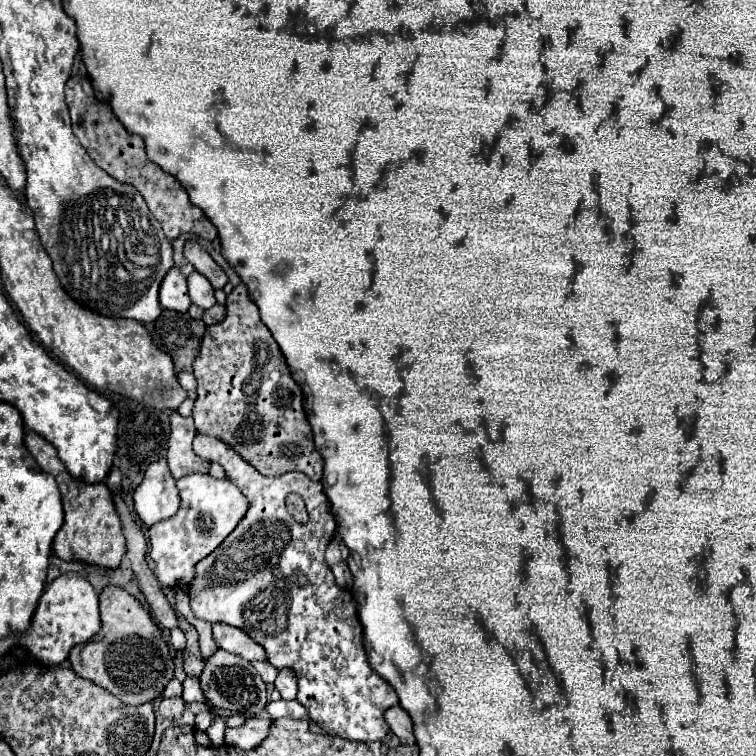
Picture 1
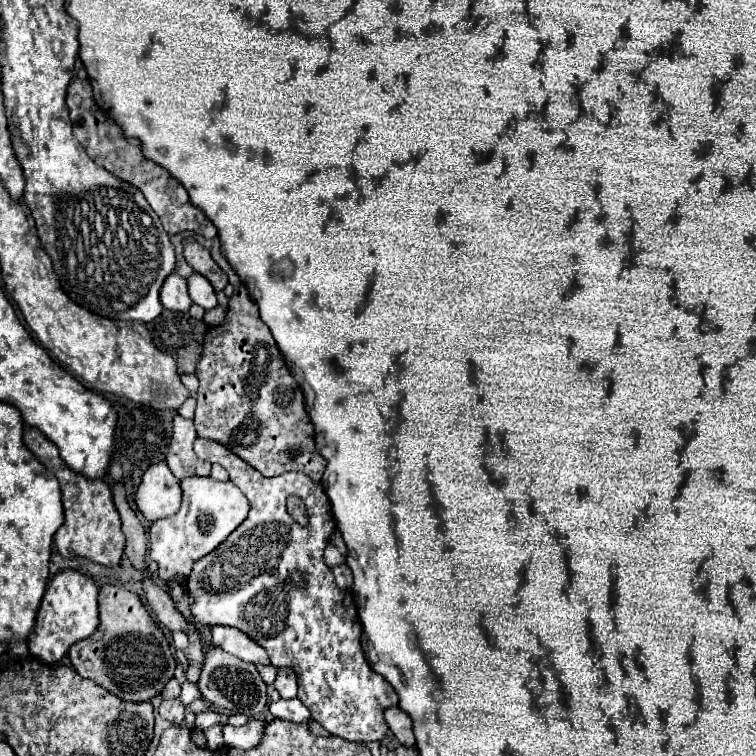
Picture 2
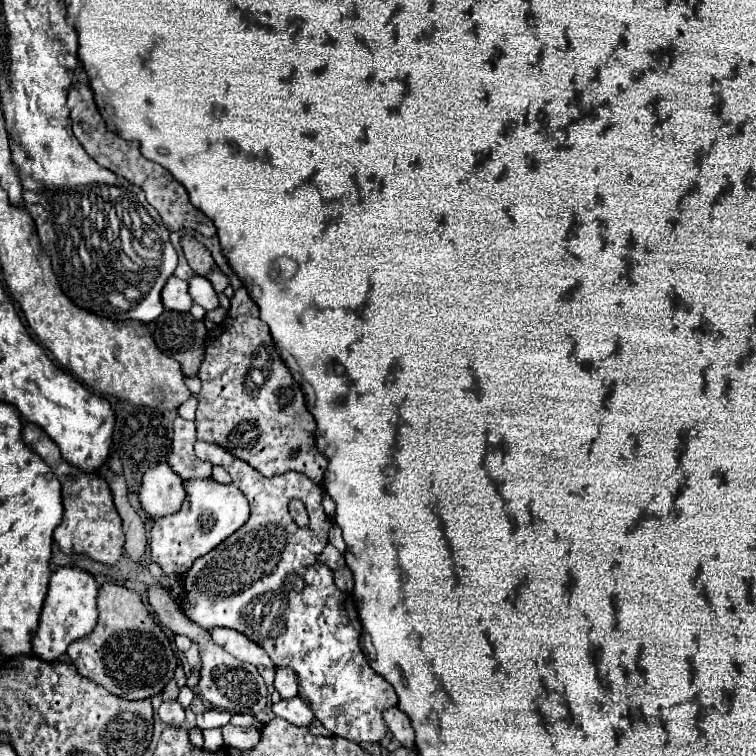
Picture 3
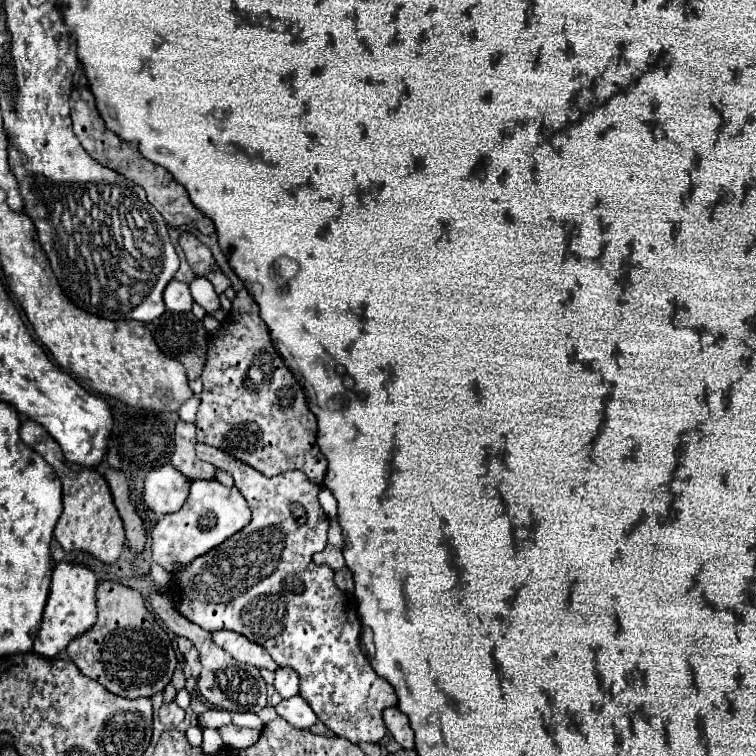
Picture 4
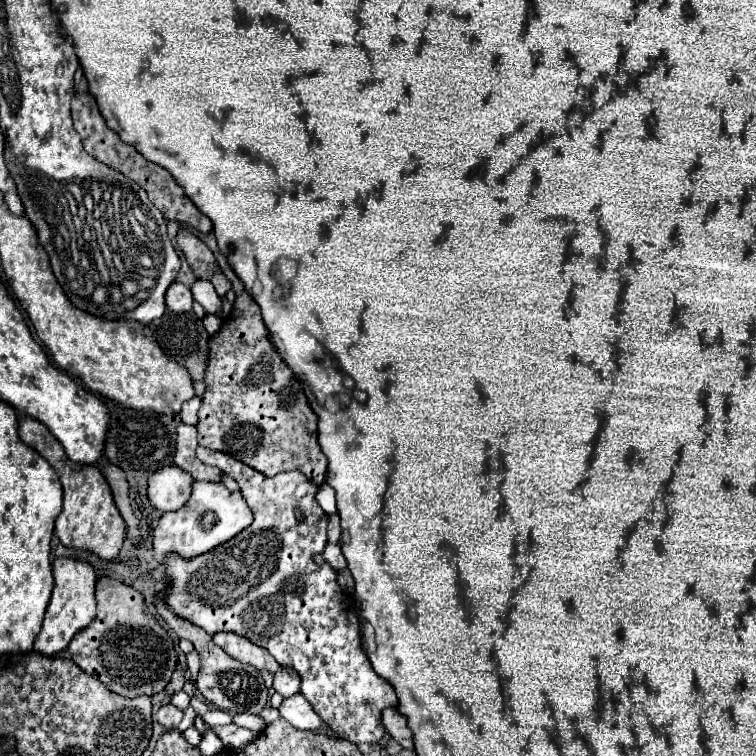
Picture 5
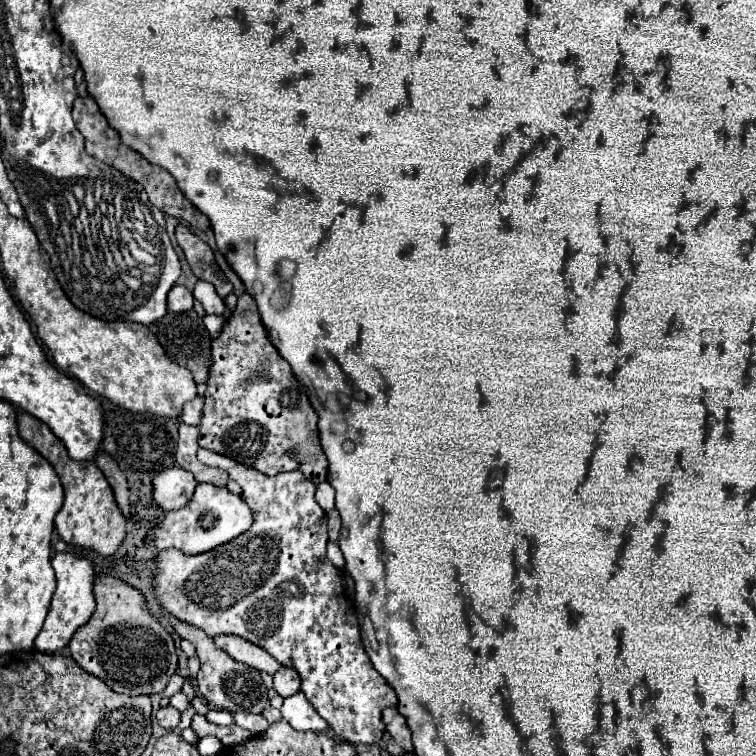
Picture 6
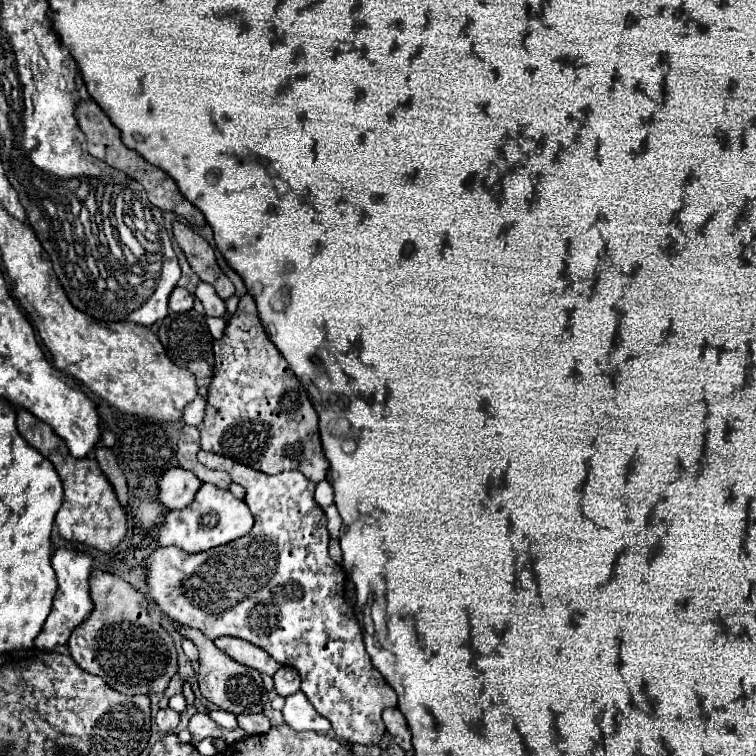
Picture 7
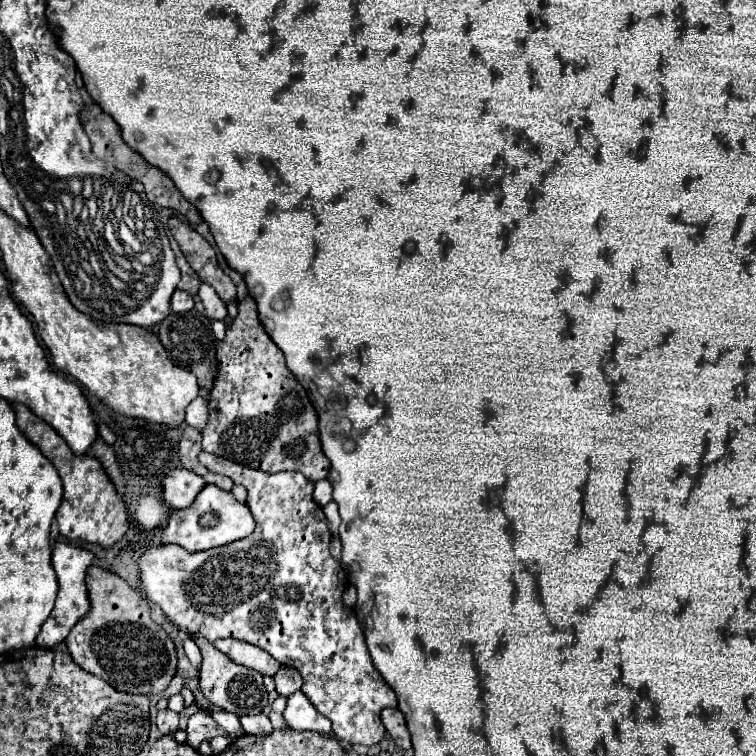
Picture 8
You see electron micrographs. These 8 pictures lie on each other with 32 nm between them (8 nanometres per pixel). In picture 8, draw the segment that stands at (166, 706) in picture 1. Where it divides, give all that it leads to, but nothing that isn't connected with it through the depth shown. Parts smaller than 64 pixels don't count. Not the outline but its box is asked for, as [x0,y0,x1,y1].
[156,710,178,734]

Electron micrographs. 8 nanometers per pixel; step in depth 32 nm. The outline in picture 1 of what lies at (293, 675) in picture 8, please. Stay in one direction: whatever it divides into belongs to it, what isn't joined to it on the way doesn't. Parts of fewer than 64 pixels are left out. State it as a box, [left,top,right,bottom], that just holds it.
[274,668,296,700]

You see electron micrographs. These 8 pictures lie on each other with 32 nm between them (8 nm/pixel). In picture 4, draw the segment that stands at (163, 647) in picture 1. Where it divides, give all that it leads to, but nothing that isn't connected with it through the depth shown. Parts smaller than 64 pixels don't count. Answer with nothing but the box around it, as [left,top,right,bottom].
[70,582,178,698]

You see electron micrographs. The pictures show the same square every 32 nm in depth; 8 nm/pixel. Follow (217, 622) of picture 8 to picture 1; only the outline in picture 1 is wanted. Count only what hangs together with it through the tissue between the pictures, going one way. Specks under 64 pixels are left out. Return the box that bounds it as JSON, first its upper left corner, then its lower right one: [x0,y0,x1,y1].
[190,434,398,742]

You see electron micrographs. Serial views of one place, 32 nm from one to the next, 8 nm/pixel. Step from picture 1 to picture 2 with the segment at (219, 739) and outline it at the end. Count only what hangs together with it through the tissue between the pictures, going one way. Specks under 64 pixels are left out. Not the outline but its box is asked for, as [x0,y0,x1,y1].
[204,724,224,750]

